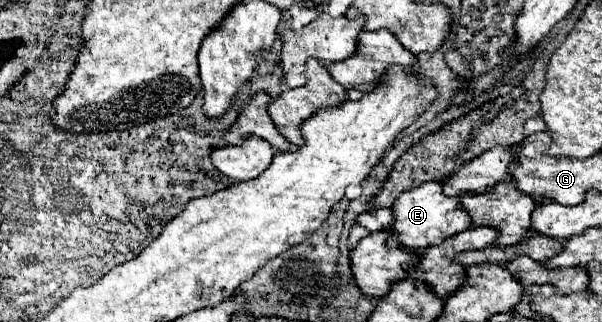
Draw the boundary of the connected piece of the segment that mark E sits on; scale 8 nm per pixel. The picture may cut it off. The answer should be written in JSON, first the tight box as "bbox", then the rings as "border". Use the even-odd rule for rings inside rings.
{"bbox":[386,181,470,251],"border":[[[436,181],[400,193],[392,205],[392,213],[394,221],[388,227],[392,233],[386,241],[388,247],[408,247],[412,251],[418,251],[434,243],[442,243],[442,239],[448,239],[450,235],[456,235],[470,227],[470,217],[458,205],[458,197],[442,195],[442,183]]]}

